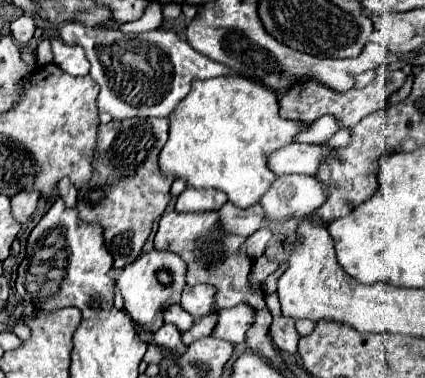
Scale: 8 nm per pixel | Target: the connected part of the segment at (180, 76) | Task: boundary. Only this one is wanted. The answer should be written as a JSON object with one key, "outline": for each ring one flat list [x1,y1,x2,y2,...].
{"outline":[[67,22,59,30,65,44,81,46,91,62,89,76,99,84,97,108,115,120,169,116,179,100,189,94,193,78,227,76,231,70,225,64,213,62,193,50,171,30,151,30,143,34,123,34,117,28,89,28,85,24]]}

